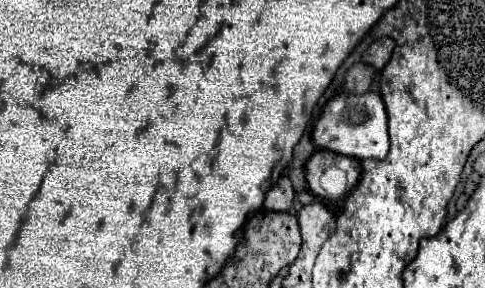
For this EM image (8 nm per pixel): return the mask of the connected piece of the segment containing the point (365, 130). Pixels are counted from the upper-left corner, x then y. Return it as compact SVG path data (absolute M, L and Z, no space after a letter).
M379 93L347 95L333 99L321 113L313 129L313 143L321 149L331 149L355 159L385 159L389 153L387 111Z

